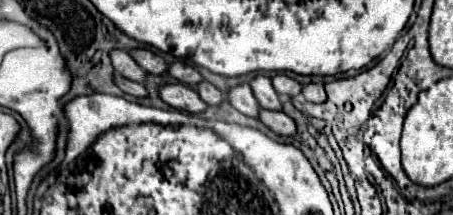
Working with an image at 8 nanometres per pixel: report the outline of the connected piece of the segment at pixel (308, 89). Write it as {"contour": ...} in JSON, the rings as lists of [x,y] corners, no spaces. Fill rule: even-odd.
{"contour":[[[303,85],[303,97],[311,103],[325,103],[327,101],[327,95],[325,95],[325,89],[323,85]]]}

